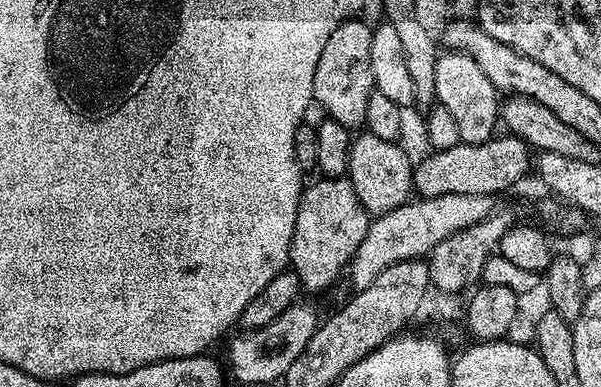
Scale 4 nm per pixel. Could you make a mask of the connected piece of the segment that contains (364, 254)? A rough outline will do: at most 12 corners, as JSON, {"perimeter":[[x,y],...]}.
{"perimeter":[[490,195],[413,198],[369,222],[346,271],[366,289],[494,210]]}

